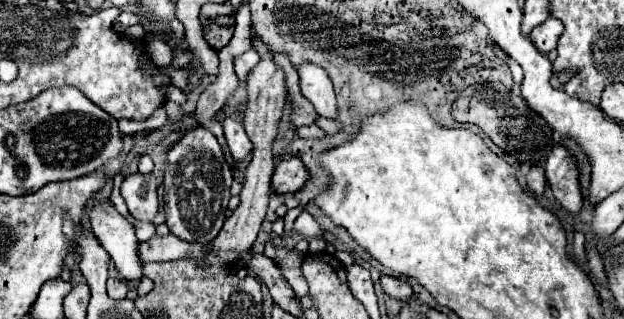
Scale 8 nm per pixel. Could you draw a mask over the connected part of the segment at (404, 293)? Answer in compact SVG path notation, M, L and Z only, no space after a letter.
M381 274L381 288L385 294L397 298L397 300L407 300L407 296L413 296L411 286L405 280L399 280L395 276L385 276Z

